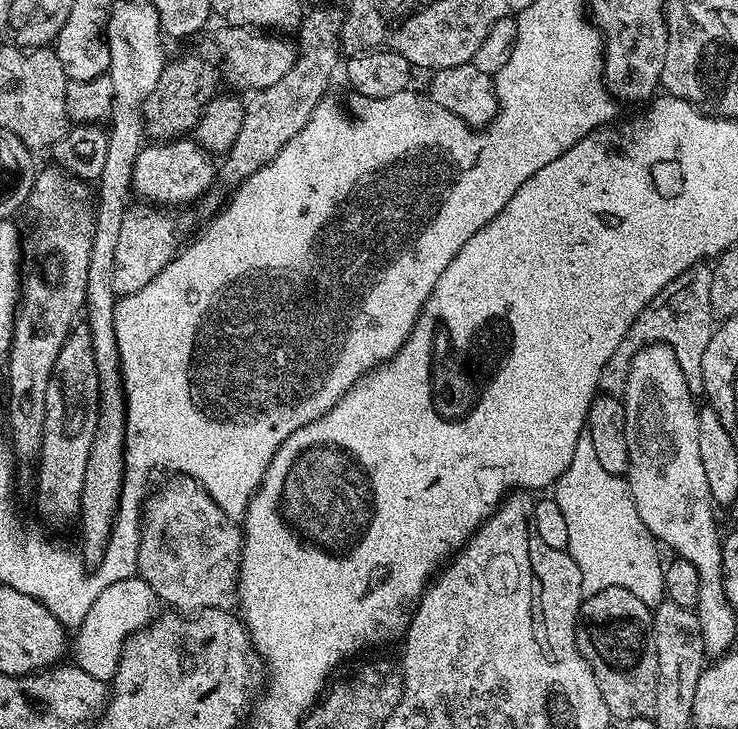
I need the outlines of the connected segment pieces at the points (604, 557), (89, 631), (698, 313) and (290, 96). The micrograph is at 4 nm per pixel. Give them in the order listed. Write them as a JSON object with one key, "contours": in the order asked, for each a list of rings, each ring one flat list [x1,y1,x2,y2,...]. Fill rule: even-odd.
{"contours":[[[581,438,578,446,574,446,574,458,570,458,570,466,566,466,562,478,554,485,554,498,558,502,558,510,562,510,566,518,566,527,570,533,566,551,574,558,574,562,578,562,578,570,582,574,582,597,593,596,598,594,598,590,606,590,610,586,618,586,642,598,642,602,646,602,650,609,654,610,664,603,665,561,660,560,658,541,648,533,648,527,644,525,642,518,638,518,638,510,634,506,627,479,609,474,598,463,594,442]],[[139,575,131,576,125,580,113,580,102,594,94,598,94,606,86,614,86,618,80,621,80,627,75,629,74,636,76,641,71,641,70,652,73,652,74,663,82,670,94,674,94,678,108,682,111,681,112,675,116,672,116,667,120,661,120,655,124,653,124,643,132,637,135,632,142,630,150,621,154,619,158,612,158,601,154,590,141,580]],[[704,262,687,268,682,275,671,280,645,306,642,314,638,314,634,326,630,326,626,338,622,338,618,350,614,350,610,362,602,366,599,391,610,396,620,396,626,386,628,364,634,358,634,354,638,354,640,348,647,348,650,344,662,344,672,349,678,366,682,366,682,374,686,378,689,390,693,394,703,393,702,358,706,354,706,346,710,346,710,338,714,331,714,317,710,306,711,281,712,268]],[[320,6,305,13,298,29,301,40,298,40,299,54,294,66,285,77,255,93,252,100,245,103,238,137,218,168,219,183,229,188,239,187,242,181,252,177,262,166,271,164,274,157,280,154,282,146,309,121,310,114,327,95,326,90,339,62,341,65,340,44,345,19,345,11,334,6]]]}

